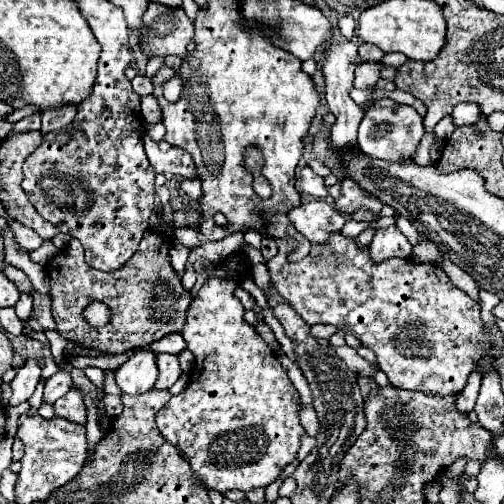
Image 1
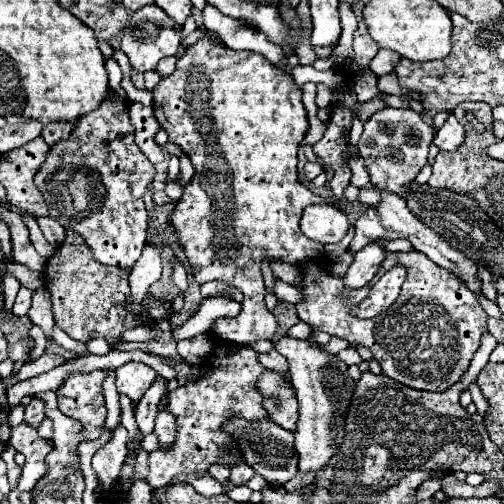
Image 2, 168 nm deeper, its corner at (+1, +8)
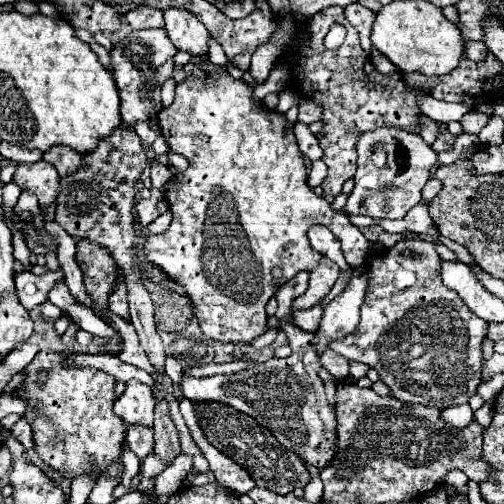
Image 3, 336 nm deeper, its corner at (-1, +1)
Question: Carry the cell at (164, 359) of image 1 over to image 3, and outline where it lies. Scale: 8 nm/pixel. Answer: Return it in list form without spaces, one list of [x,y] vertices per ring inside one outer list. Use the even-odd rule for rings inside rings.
[[[128,425],[126,443],[140,459],[144,459],[154,447],[154,429],[148,425]]]

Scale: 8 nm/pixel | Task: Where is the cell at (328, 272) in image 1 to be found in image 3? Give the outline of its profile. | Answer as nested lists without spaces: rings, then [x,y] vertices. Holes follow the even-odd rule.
[[[420,239],[398,241],[380,255],[368,261],[370,285],[362,303],[360,325],[352,335],[330,341],[330,347],[350,361],[360,361],[374,367],[380,373],[380,379],[390,387],[392,395],[404,403],[420,403],[440,409],[468,403],[480,385],[482,341],[486,339],[488,323],[474,315],[466,303],[462,303],[462,299],[458,299],[458,295],[454,295],[454,291],[442,283],[438,275],[438,253],[432,243]],[[404,251],[412,251],[412,257],[402,255]]]

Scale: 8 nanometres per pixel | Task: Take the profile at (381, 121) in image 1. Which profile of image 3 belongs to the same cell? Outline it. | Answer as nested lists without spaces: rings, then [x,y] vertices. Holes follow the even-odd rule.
[[[380,127],[364,133],[360,135],[356,149],[356,187],[348,197],[344,211],[348,215],[366,215],[372,219],[402,219],[422,199],[422,187],[430,179],[430,169],[438,163],[436,151],[420,135],[400,127]]]

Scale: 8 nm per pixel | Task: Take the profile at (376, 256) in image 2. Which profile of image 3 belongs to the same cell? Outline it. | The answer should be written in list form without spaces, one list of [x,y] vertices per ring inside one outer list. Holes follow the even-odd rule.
[[[356,269],[344,291],[324,307],[318,337],[318,353],[322,353],[332,339],[342,339],[360,323],[360,307],[368,289],[368,275],[364,269]]]

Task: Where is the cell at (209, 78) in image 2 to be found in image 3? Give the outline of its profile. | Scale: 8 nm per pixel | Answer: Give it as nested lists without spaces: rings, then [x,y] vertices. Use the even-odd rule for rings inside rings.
[[[222,71],[222,73],[208,73],[204,79],[194,77],[194,75],[190,73],[190,75],[186,75],[184,81],[176,83],[174,101],[172,101],[172,105],[162,107],[162,111],[158,113],[158,125],[160,125],[160,131],[162,131],[162,135],[164,135],[164,139],[166,139],[170,151],[184,155],[190,165],[188,165],[188,169],[186,169],[184,173],[174,175],[174,177],[166,183],[166,187],[164,187],[164,195],[166,195],[166,199],[168,199],[168,203],[170,203],[170,209],[172,209],[172,223],[170,223],[170,229],[164,231],[164,233],[160,233],[160,235],[150,235],[148,241],[146,241],[146,245],[144,245],[144,247],[146,247],[146,257],[148,257],[148,261],[152,261],[154,265],[158,265],[168,277],[172,277],[174,281],[178,281],[180,285],[184,285],[184,289],[186,289],[186,293],[188,293],[188,297],[190,297],[190,301],[192,301],[192,305],[194,305],[192,313],[196,315],[202,333],[204,333],[208,339],[226,341],[226,343],[236,343],[236,345],[238,345],[238,343],[250,345],[254,339],[258,339],[260,335],[264,335],[264,331],[266,331],[266,309],[264,309],[264,307],[266,307],[268,299],[276,293],[276,289],[278,289],[282,283],[286,283],[288,279],[292,279],[296,273],[300,273],[300,271],[310,271],[310,269],[314,269],[314,267],[320,263],[322,255],[320,255],[318,251],[314,253],[314,249],[310,247],[310,241],[308,241],[308,237],[306,237],[308,227],[312,227],[312,225],[316,225],[316,223],[330,227],[330,231],[336,233],[338,239],[342,241],[344,257],[346,257],[346,261],[348,261],[354,269],[362,267],[362,263],[366,261],[366,255],[368,255],[368,251],[370,251],[370,247],[372,247],[372,243],[360,233],[360,229],[350,223],[350,219],[348,219],[348,215],[346,215],[344,211],[334,211],[332,205],[330,205],[324,197],[316,195],[316,193],[310,189],[310,185],[306,183],[304,155],[302,155],[300,149],[298,149],[298,143],[296,143],[296,137],[294,137],[294,125],[288,125],[286,115],[284,115],[284,113],[278,113],[278,111],[274,111],[274,109],[268,109],[268,107],[262,105],[260,101],[256,101],[256,103],[252,103],[252,101],[254,101],[254,89],[252,89],[244,79],[234,79],[228,71]]]

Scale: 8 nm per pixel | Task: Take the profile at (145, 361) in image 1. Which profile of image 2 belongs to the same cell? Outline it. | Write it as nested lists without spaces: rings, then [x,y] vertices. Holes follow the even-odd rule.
[[[128,362],[116,370],[116,388],[132,402],[138,402],[140,396],[144,396],[152,386],[152,380],[156,380],[156,372],[140,362]]]

